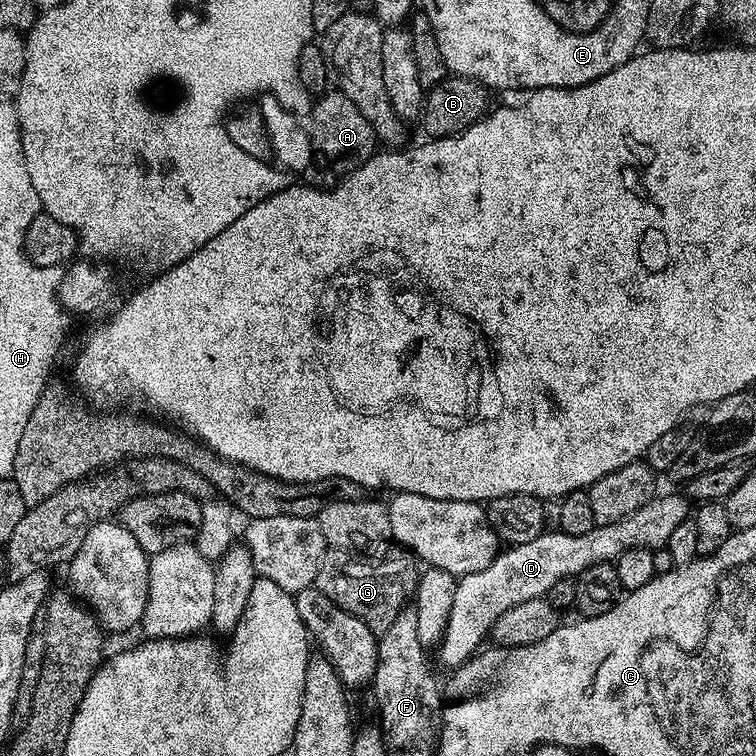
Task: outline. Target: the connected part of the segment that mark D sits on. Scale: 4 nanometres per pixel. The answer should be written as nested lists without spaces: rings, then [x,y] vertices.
[[[660,496],[644,503],[634,514],[622,518],[613,524],[597,524],[590,530],[590,534],[566,534],[559,530],[545,530],[538,538],[534,538],[525,544],[513,544],[505,547],[484,570],[474,570],[474,574],[466,574],[456,581],[454,590],[454,606],[450,606],[450,618],[446,622],[446,630],[440,636],[438,651],[440,660],[446,667],[452,670],[459,669],[460,665],[471,660],[477,652],[481,651],[482,645],[489,639],[492,628],[504,611],[510,610],[522,602],[539,600],[547,597],[548,592],[554,586],[554,582],[562,582],[569,578],[579,577],[580,573],[595,564],[608,564],[615,561],[617,556],[622,555],[631,548],[651,548],[653,550],[667,545],[670,534],[674,534],[683,520],[689,519],[690,508],[680,496]]]

